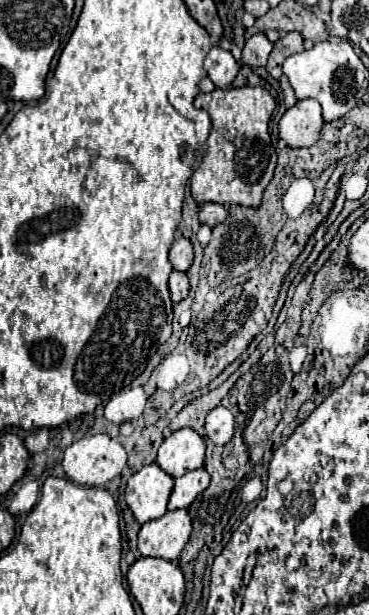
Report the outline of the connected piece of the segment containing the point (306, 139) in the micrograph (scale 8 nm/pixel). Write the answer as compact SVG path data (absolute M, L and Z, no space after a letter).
M302 99L282 115L278 135L288 147L312 147L318 141L322 125L324 119L318 101Z

